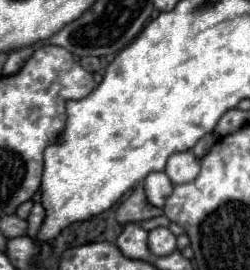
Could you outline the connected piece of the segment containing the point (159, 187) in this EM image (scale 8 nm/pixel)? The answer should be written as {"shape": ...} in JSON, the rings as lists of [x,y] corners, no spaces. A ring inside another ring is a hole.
{"shape":[[[163,171],[161,173],[149,173],[145,177],[145,193],[147,193],[149,203],[155,207],[163,207],[171,189],[173,189],[173,183]]]}

